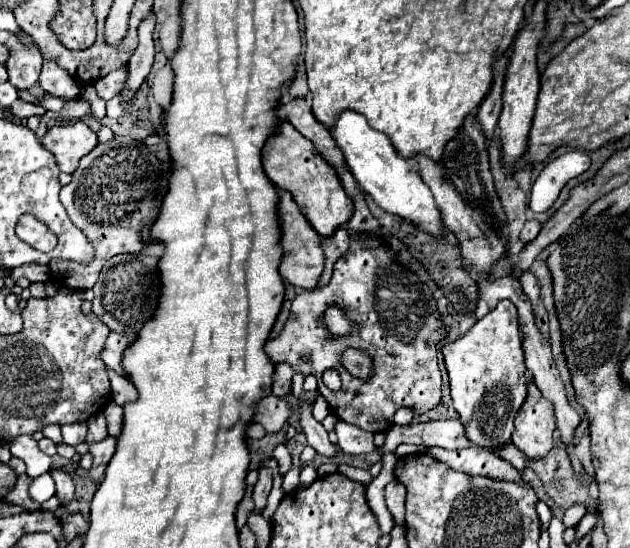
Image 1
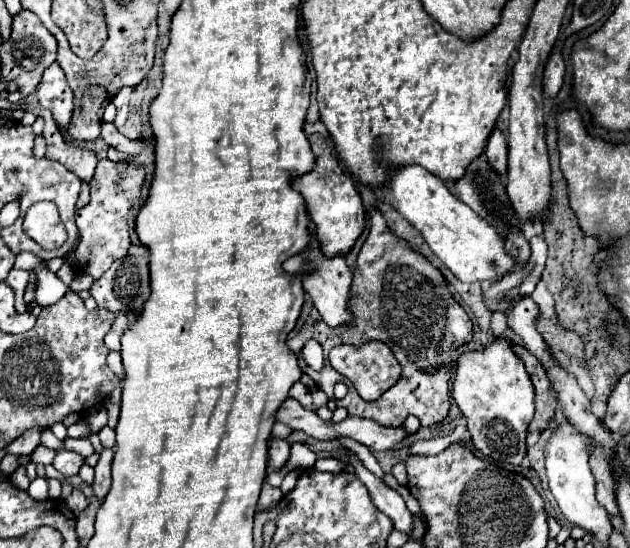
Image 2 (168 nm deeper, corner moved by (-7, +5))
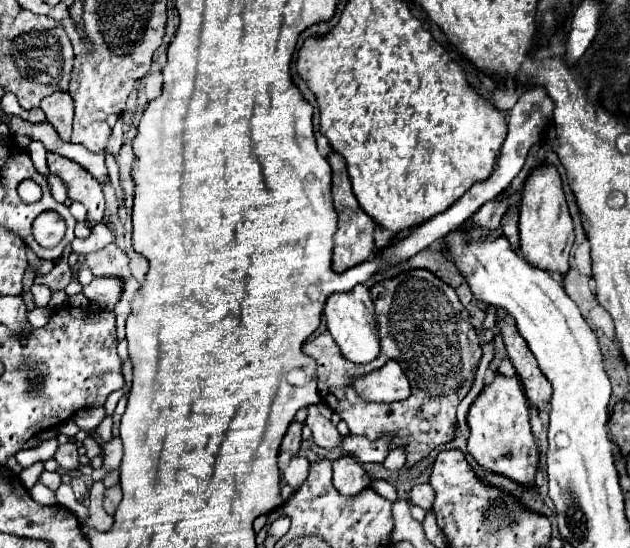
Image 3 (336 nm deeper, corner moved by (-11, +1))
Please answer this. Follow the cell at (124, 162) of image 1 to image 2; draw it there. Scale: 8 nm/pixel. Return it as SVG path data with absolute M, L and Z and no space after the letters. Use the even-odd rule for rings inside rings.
M109 159L99 161L93 181L89 185L91 201L89 205L85 205L75 213L75 225L81 231L81 243L77 245L73 257L67 257L67 261L73 259L77 269L83 269L83 273L89 273L95 279L99 279L113 261L127 255L127 249L131 245L127 215L141 197L141 185L143 185L143 167L125 161L119 163L111 163Z

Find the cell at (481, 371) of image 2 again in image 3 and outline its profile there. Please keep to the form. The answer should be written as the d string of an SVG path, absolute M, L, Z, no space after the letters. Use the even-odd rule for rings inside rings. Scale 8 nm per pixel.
M497 373L491 383L483 387L479 397L473 401L467 423L471 429L467 451L475 457L479 465L491 469L495 473L507 475L509 479L521 485L535 483L535 463L537 463L537 449L529 425L529 405L527 397L521 389L521 379L507 377Z

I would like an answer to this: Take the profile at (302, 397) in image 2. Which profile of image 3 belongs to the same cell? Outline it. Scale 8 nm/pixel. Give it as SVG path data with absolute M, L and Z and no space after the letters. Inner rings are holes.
M309 405L309 407L307 407L307 413L309 413L309 415L307 415L305 425L313 431L315 443L317 443L319 447L325 447L325 449L337 447L337 445L335 445L335 441L339 441L339 431L337 431L337 427L331 425L331 421L325 419L325 417L319 413L317 405Z

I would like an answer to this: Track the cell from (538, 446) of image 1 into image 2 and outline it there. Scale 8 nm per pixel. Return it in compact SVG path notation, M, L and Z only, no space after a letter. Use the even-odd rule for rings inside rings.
M511 341L513 345L513 351L515 355L519 355L519 359L525 363L527 367L527 373L533 381L533 387L535 387L535 417L533 421L529 423L529 429L547 429L549 421L553 419L555 415L555 407L557 407L557 399L551 391L551 381L543 369L543 365L537 361L535 355L531 355L523 345L519 345L517 341Z

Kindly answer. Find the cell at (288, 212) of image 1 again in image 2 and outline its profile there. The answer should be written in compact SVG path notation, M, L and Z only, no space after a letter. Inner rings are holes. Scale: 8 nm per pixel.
M313 233L313 239L311 239L311 247L309 247L307 257L303 257L303 253L301 253L301 255L297 255L297 257L287 259L287 261L283 263L283 269L285 269L287 273L297 275L299 269L301 269L301 265L303 265L305 261L313 263L313 265L315 265L315 271L313 271L311 275L305 275L305 277L303 277L303 287L305 287L307 295L311 297L315 309L317 309L319 315L323 317L323 321L325 321L329 327L341 327L341 325L353 323L353 321L355 321L355 319L353 319L353 313L347 309L347 305L349 305L349 297L351 297L351 295L349 295L349 289L351 289L353 273L351 273L351 269L347 267L345 259L343 259L343 257L327 259L327 257L319 251L319 245L317 245L315 233Z

